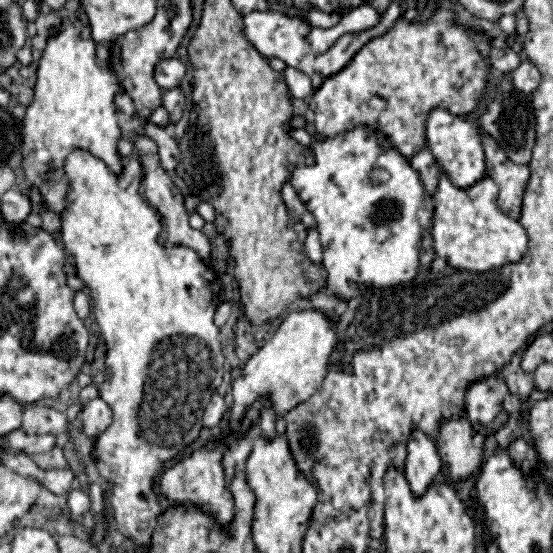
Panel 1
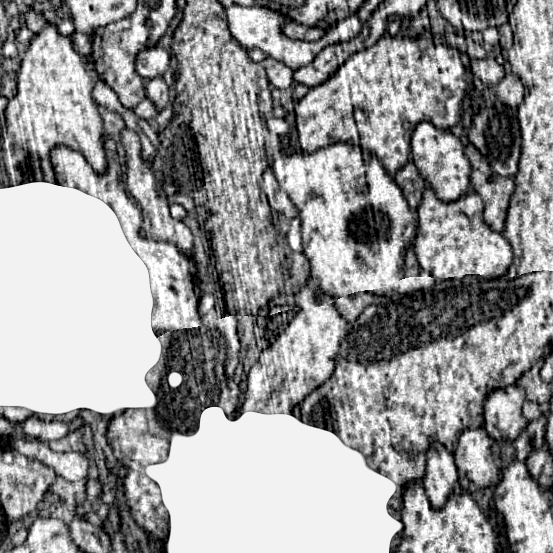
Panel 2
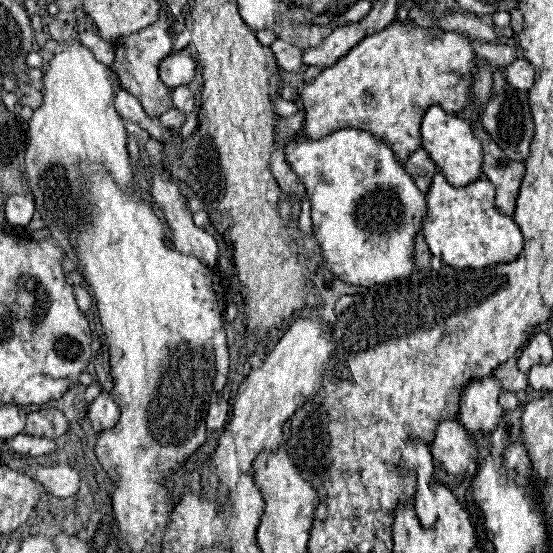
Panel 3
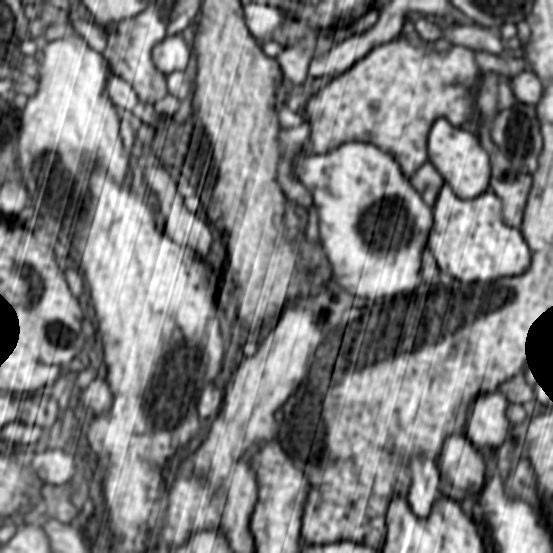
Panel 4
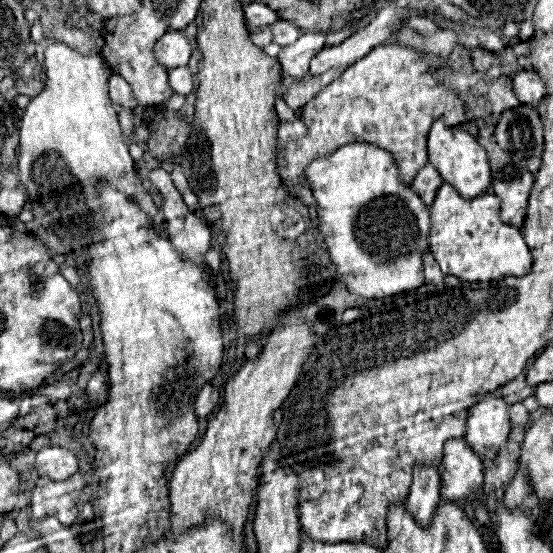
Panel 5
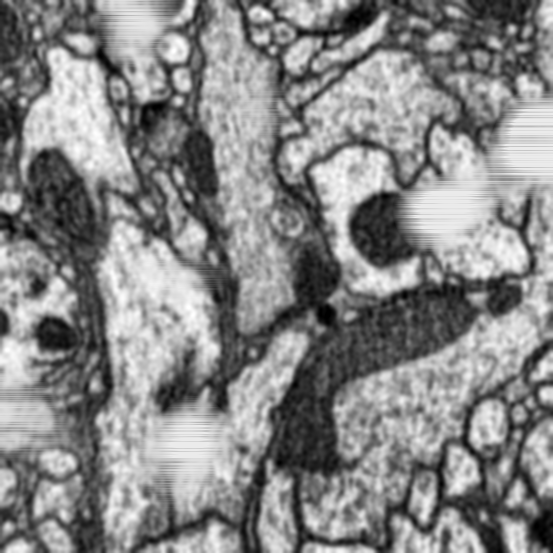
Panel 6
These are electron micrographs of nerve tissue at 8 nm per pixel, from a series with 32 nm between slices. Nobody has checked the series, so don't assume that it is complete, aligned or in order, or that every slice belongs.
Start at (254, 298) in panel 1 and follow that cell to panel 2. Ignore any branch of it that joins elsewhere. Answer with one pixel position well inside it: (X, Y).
(225, 101)

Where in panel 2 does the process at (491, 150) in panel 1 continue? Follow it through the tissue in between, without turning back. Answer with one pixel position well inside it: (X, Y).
(496, 191)

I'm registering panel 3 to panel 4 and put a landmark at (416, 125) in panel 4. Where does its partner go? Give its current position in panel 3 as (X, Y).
(409, 112)

